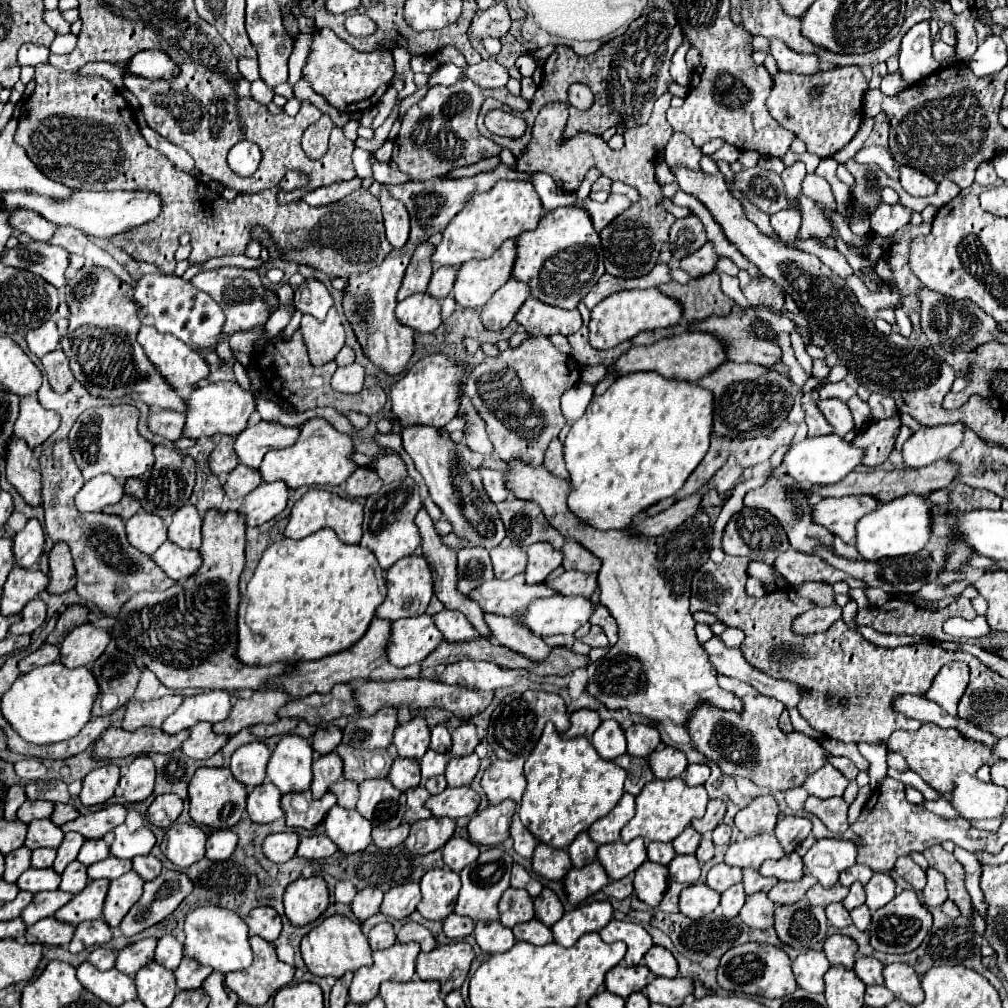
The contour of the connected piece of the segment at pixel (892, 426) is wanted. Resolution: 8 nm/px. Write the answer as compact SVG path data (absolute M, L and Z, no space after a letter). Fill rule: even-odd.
M895 415L891 419L871 421L871 425L857 433L853 445L865 449L863 463L869 467L877 467L887 461L889 453L895 447L895 439L901 429L901 419Z

